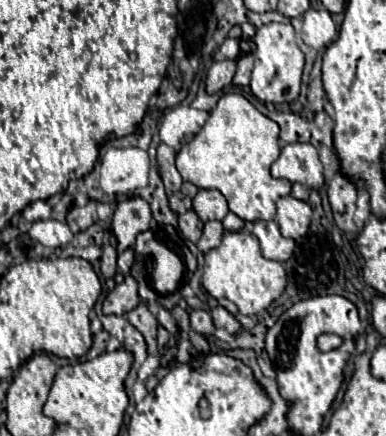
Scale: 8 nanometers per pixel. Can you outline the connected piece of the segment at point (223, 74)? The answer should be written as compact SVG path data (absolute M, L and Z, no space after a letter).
M222 60L222 62L214 62L208 70L208 78L206 78L206 92L208 94L216 94L222 88L226 88L236 72L236 60Z

